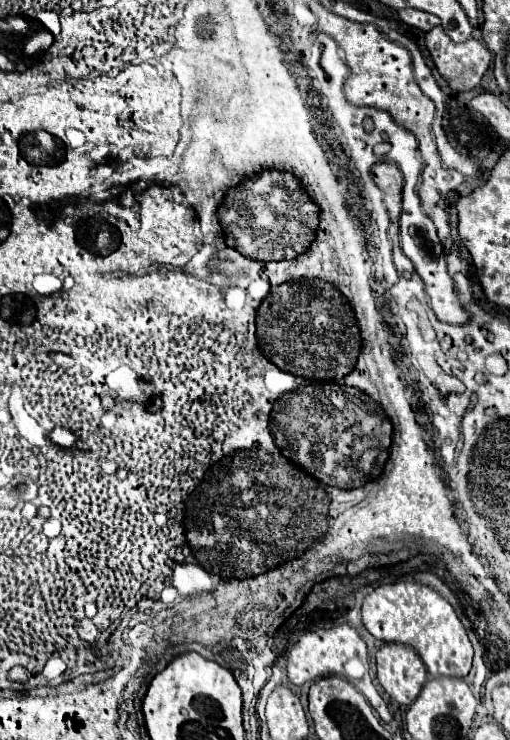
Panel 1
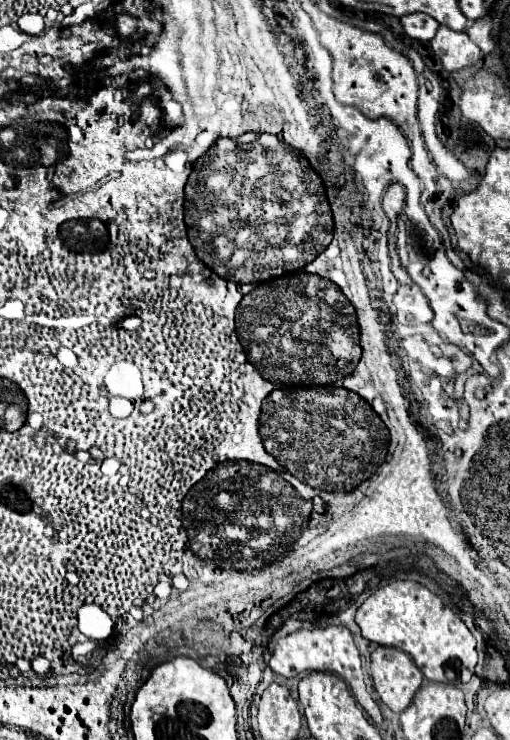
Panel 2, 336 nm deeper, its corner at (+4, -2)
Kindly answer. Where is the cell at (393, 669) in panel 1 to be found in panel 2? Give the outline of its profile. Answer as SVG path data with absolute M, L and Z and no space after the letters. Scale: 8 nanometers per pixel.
M378 647L370 659L380 701L392 711L402 713L422 685L422 671L414 665L410 655L394 647Z

